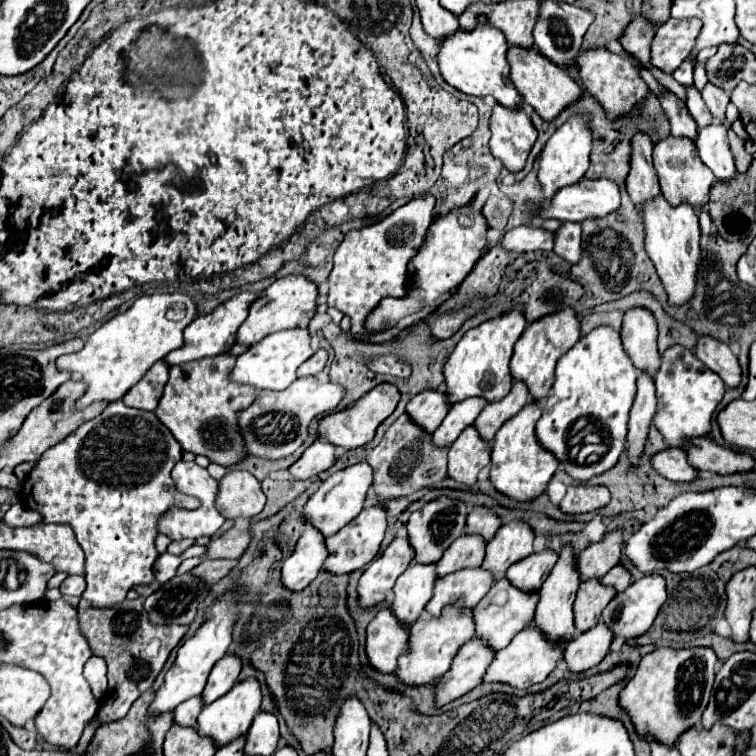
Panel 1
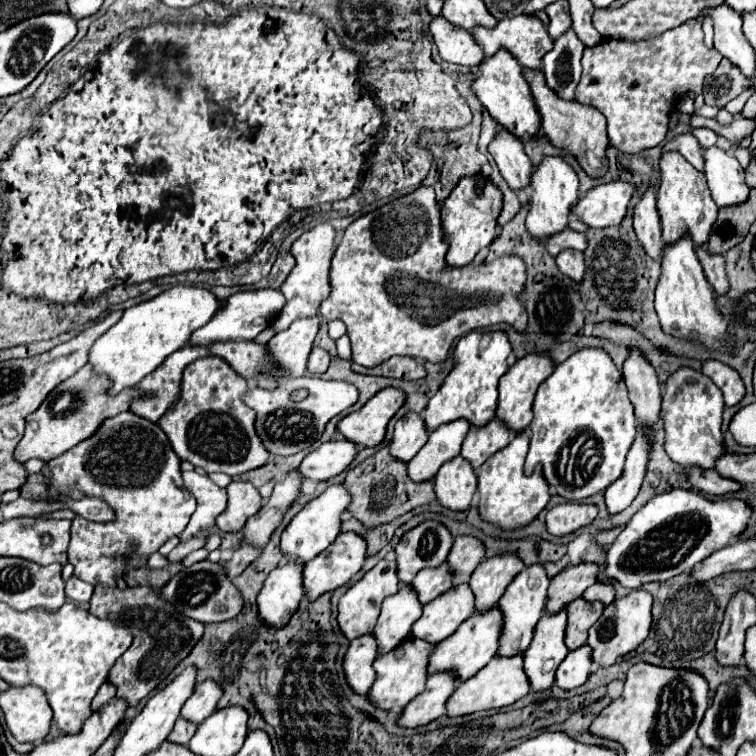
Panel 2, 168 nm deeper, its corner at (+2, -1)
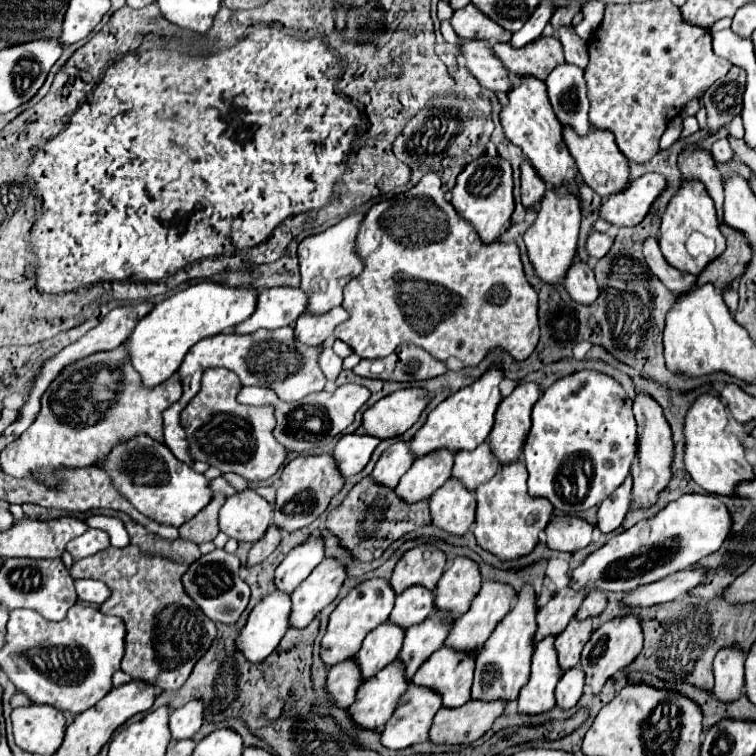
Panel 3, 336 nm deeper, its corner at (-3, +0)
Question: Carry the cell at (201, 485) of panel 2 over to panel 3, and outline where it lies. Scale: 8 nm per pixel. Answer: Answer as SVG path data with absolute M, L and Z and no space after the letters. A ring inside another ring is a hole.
M223 477L213 479L213 481L211 481L211 489L213 489L213 493L221 493L221 491L223 491L227 497L237 493L237 489L233 489L233 487L231 487L231 485L229 485L229 483L223 479Z

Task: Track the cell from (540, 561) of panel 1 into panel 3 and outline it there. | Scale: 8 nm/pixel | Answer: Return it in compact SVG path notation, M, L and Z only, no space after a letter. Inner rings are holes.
M525 585L517 597L515 607L505 615L505 619L497 625L481 655L475 661L475 677L471 687L471 699L477 701L505 701L511 703L519 697L519 691L529 681L529 665L533 655L533 633L535 633L535 617L537 617L537 599L533 595L533 587Z

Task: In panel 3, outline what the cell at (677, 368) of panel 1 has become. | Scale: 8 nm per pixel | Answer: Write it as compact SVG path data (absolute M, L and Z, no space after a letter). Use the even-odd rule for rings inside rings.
M701 395L685 417L685 467L693 481L711 495L737 497L737 485L753 481L753 467L745 461L745 449L739 439L727 431L729 415L719 397Z

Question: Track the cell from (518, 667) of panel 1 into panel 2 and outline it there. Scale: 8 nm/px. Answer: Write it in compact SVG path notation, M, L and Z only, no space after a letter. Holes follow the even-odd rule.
M524 652L520 656L494 656L492 662L486 664L484 670L480 670L472 680L464 680L456 688L456 692L448 700L448 716L464 716L486 708L502 708L514 704L518 698L526 696L530 692L528 678L524 676Z

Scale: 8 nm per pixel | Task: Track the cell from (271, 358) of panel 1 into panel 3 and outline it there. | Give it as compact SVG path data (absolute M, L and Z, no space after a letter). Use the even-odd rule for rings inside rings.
M337 307L333 311L327 311L325 315L301 315L295 321L295 335L301 343L309 347L319 347L325 343L327 337L333 335L333 329L349 319L349 313L343 307Z

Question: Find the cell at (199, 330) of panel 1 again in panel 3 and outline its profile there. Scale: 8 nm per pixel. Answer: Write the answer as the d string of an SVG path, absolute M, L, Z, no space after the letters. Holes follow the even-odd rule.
M273 287L261 291L255 313L235 327L235 333L253 333L257 329L279 329L295 323L307 307L307 295L299 287Z

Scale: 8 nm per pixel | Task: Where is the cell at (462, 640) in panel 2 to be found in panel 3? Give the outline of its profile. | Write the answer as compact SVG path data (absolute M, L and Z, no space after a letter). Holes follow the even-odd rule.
M441 647L419 667L411 681L413 685L437 691L441 695L441 705L455 709L469 701L473 667L473 655L463 655L461 651Z

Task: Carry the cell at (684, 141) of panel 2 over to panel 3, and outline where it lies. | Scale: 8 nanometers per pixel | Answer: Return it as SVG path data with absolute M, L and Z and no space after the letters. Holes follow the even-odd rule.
M687 149L681 157L679 157L679 171L683 175L683 179L689 181L701 181L707 189L707 193L711 195L715 209L717 209L717 217L719 223L723 223L723 179L719 169L715 167L713 157L707 151L695 151L695 149Z

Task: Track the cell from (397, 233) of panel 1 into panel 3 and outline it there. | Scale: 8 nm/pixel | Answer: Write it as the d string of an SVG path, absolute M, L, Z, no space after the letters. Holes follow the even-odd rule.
M427 173L427 175L421 177L421 181L415 187L407 189L405 193L399 193L393 199L375 203L369 209L369 213L365 215L363 223L361 223L361 229L359 229L359 235L357 235L357 253L365 261L365 271L357 279L351 279L351 283L345 287L343 307L349 313L349 319L335 327L335 337L345 341L353 349L353 353L357 353L359 357L363 357L363 359L383 359L383 357L391 355L397 349L397 345L403 343L403 341L415 343L417 347L425 349L427 353L431 353L439 361L445 361L449 357L457 357L461 361L465 361L465 365L471 365L471 367L479 365L495 347L499 347L505 353L509 353L515 361L525 361L533 353L533 349L535 349L535 345L539 341L537 293L525 279L523 265L521 265L521 259L519 259L519 247L515 243L511 243L511 241L509 243L503 243L503 241L483 243L479 239L477 231L473 229L473 225L467 223L465 219L461 219L457 215L457 211L453 209L453 205L445 199L445 193L441 189L441 179L439 179L437 173Z

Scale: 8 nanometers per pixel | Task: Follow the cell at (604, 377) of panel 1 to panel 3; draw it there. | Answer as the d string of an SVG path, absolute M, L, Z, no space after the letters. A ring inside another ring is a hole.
M581 371L581 373L567 375L559 381L555 381L547 391L543 391L539 401L533 405L533 413L531 413L533 425L531 425L531 431L529 431L529 435L525 439L525 445L523 445L523 461L525 461L525 467L529 471L529 481L527 481L529 483L529 495L549 499L553 509L559 511L561 515L577 515L581 511L587 511L589 507L599 505L605 497L609 497L629 475L629 467L631 467L631 463L637 455L637 423L635 423L631 405L633 405L633 399L623 391L623 387L615 379L611 379L609 375L603 375L603 373L597 373L597 371Z

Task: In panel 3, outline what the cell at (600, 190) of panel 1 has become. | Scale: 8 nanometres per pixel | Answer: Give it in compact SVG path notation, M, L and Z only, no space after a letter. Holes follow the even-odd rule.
M645 173L631 185L611 195L601 205L601 217L617 227L633 227L645 219L653 201L665 191L667 179L661 173Z

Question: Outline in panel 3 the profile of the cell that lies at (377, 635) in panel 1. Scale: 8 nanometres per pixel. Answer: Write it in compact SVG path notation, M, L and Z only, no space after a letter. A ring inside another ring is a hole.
M347 659L343 663L337 663L327 673L327 685L325 685L325 701L333 707L347 709L357 693L357 687L363 683L359 667L353 659Z

